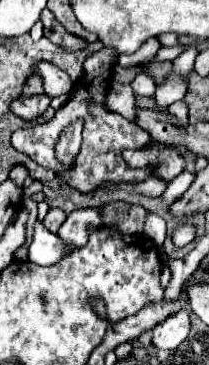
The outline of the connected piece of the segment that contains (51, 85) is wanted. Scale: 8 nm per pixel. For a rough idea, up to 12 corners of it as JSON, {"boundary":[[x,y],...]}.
{"boundary":[[50,62],[34,64],[44,92],[54,98],[68,94],[72,78]]}

